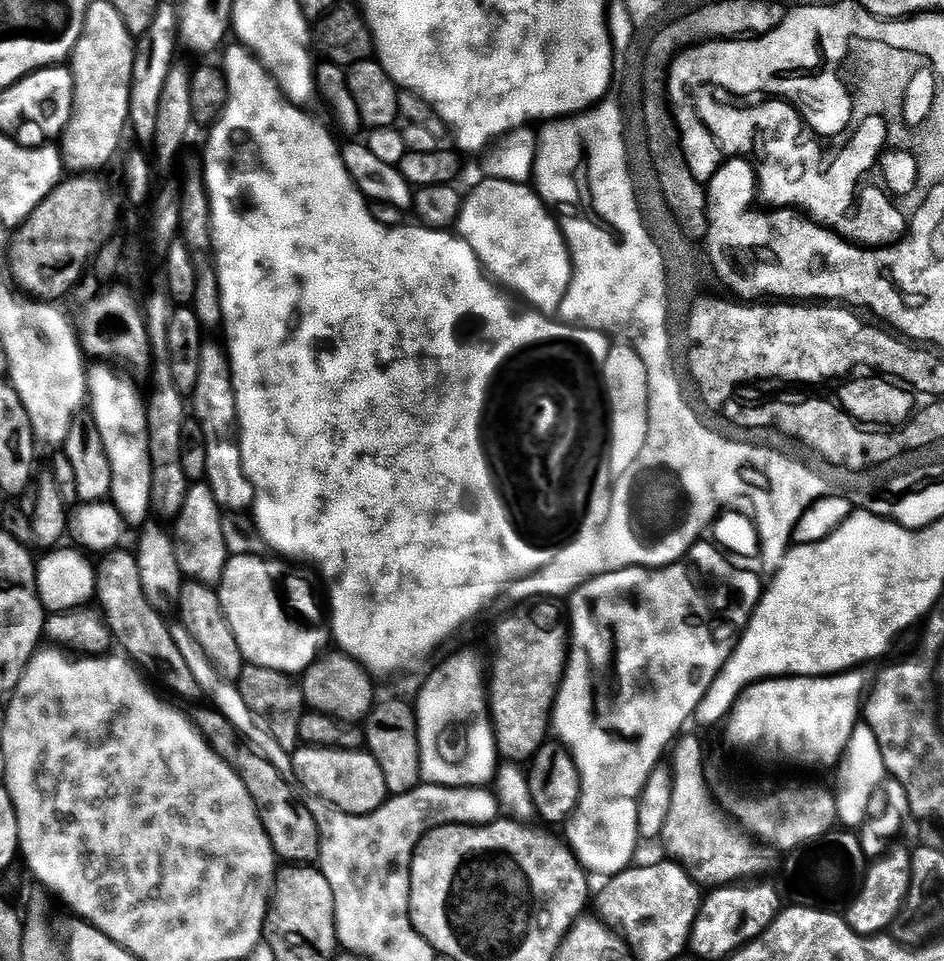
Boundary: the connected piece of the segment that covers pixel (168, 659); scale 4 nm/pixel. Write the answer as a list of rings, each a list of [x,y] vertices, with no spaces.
[[[112,550],[107,553],[108,558],[104,566],[96,573],[96,594],[95,599],[100,600],[104,607],[103,615],[113,637],[125,648],[123,651],[129,657],[140,660],[153,660],[158,667],[164,668],[164,680],[180,696],[201,695],[198,682],[194,674],[190,674],[190,666],[186,666],[186,658],[182,658],[182,650],[174,642],[170,634],[164,634],[156,640],[156,645],[152,645],[152,640],[148,637],[148,628],[140,620],[152,620],[156,616],[153,601],[144,595],[144,586],[139,572],[139,562],[132,552],[120,552]]]

